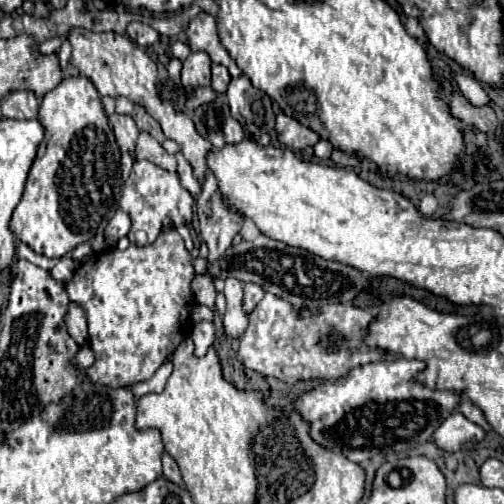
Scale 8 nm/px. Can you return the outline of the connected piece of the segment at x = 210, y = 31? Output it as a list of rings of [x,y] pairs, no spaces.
[[[200,13],[196,19],[188,23],[188,41],[192,51],[204,51],[210,55],[212,63],[220,63],[228,67],[230,75],[236,79],[242,71],[234,63],[234,59],[228,55],[228,51],[222,47],[220,37],[218,37],[218,25],[216,19],[208,13]]]

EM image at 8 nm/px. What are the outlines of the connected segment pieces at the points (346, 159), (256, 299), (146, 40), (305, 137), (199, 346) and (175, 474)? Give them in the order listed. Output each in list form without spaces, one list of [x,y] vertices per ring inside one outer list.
[[[334,151],[330,159],[336,167],[356,167],[356,165],[360,165],[360,161],[354,155],[344,155],[342,151]]]
[[[246,283],[244,285],[244,311],[252,311],[260,301],[262,301],[262,297],[264,297],[264,289],[262,287],[258,287],[256,283]]]
[[[132,21],[132,23],[128,25],[128,29],[126,29],[126,35],[128,35],[136,45],[140,45],[140,47],[150,47],[150,45],[154,45],[154,43],[158,41],[158,37],[160,37],[150,25],[144,25],[144,23],[140,23],[140,21]]]
[[[280,113],[276,117],[276,133],[278,133],[278,141],[282,145],[286,145],[288,149],[306,149],[316,145],[320,139],[314,131],[310,131],[308,127],[300,125],[296,119]]]
[[[200,321],[192,327],[190,337],[194,341],[194,355],[202,357],[216,341],[216,327],[212,321]]]
[[[166,451],[162,453],[162,467],[164,467],[164,477],[166,477],[168,481],[182,485],[182,477],[180,477],[178,465],[176,465],[176,461],[174,461]]]

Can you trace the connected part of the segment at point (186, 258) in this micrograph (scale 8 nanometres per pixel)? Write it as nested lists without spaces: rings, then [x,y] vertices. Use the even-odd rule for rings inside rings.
[[[170,229],[168,233],[162,233],[158,235],[158,239],[150,245],[150,247],[138,247],[138,245],[130,245],[128,249],[120,251],[116,247],[104,251],[104,253],[98,253],[94,257],[90,257],[78,271],[76,275],[66,283],[66,291],[70,295],[70,301],[78,301],[84,309],[86,309],[86,319],[88,319],[88,343],[90,343],[90,349],[94,351],[96,355],[96,361],[92,367],[86,369],[86,377],[92,381],[92,383],[104,383],[104,385],[110,385],[110,387],[130,387],[134,383],[140,383],[140,381],[146,381],[154,375],[154,371],[164,363],[164,359],[170,359],[174,349],[182,343],[182,339],[188,337],[188,315],[190,315],[190,307],[192,307],[192,289],[190,289],[190,283],[194,279],[194,269],[192,269],[192,263],[190,263],[190,253],[186,251],[184,247],[184,241],[182,237],[178,235],[176,229]]]

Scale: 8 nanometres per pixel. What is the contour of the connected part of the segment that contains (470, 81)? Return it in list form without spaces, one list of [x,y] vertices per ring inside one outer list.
[[[458,73],[456,83],[460,85],[460,93],[472,103],[472,105],[486,105],[488,103],[488,95],[484,91],[484,87],[468,73]]]

